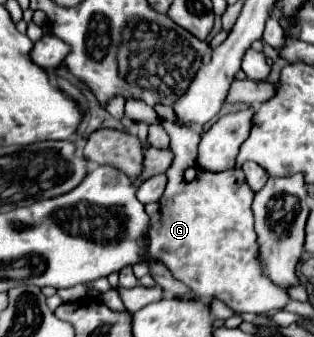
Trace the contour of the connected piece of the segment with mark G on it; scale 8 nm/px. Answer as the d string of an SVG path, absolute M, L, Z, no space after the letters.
M161 119L161 125L171 139L175 161L167 171L169 183L159 201L161 219L149 229L151 257L165 263L171 273L201 299L217 297L237 313L283 309L289 303L287 291L263 275L251 209L255 191L245 183L243 171L199 171L193 181L185 181L183 171L197 165L197 145L201 141L199 125L179 127L167 119Z

